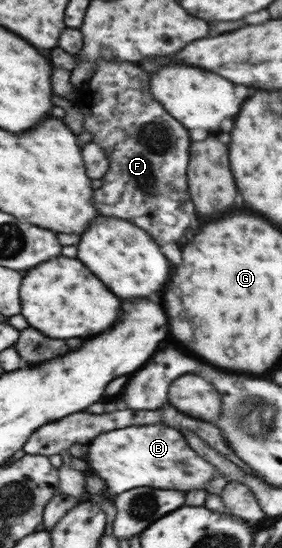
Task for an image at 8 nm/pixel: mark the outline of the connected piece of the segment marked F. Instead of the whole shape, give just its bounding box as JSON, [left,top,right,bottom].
[82,61,195,245]

